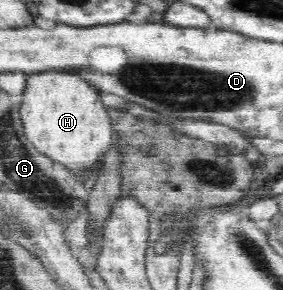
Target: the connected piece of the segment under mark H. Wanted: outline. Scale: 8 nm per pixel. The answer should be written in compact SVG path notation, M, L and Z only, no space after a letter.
M40 72L28 75L26 89L21 95L21 123L27 140L42 155L64 165L63 169L72 173L86 173L94 167L102 153L113 147L113 128L108 109L100 100L100 91L77 76L77 73Z

